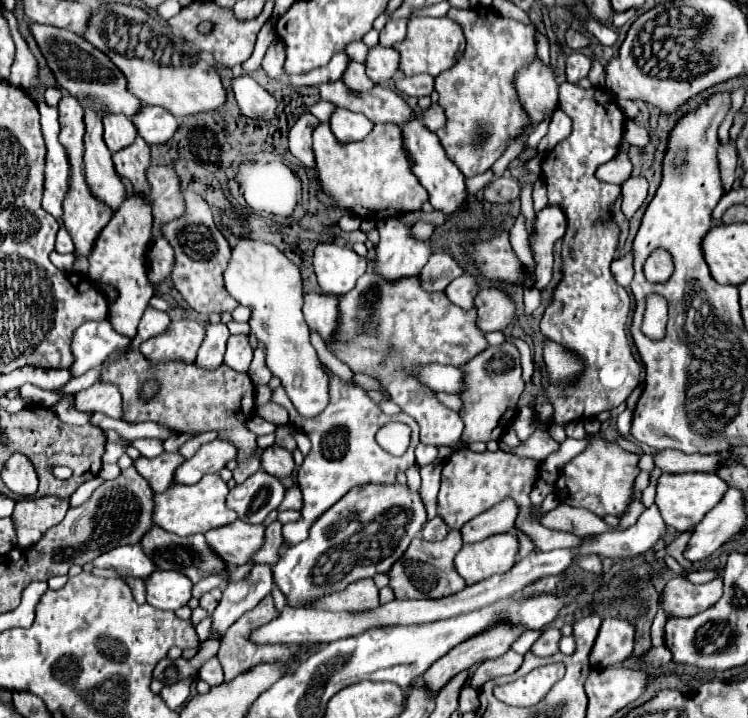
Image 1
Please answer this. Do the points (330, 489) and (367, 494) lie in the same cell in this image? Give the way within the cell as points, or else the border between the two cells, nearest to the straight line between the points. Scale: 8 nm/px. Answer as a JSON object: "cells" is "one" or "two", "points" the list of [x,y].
{"cells":"two","points":[[283,550],[290,549],[297,543],[302,543],[307,539],[313,523],[353,487],[367,483],[391,484],[396,482]]}

